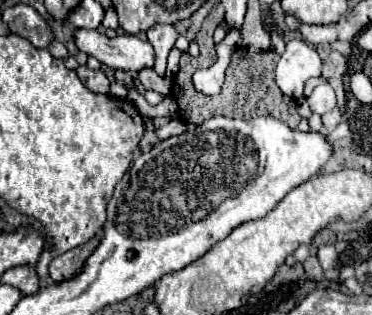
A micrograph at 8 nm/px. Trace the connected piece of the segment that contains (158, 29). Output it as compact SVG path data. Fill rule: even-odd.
M155 24L155 26L151 26L147 30L147 38L153 44L155 54L157 54L157 60L155 60L153 70L163 78L165 76L167 54L169 54L169 50L173 48L173 44L177 40L177 30L173 26L169 26L169 24Z

